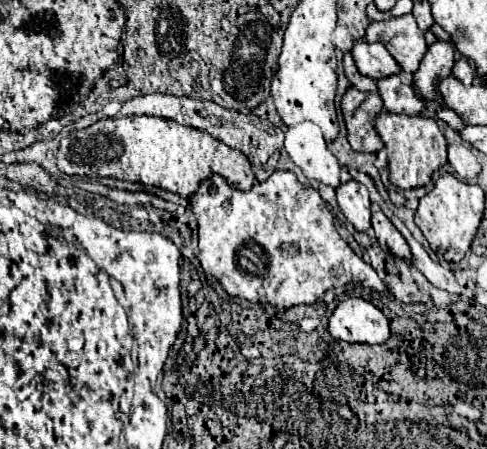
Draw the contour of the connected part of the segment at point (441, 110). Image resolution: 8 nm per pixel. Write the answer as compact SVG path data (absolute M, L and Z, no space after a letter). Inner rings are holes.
M438 107L436 109L436 115L438 115L438 119L442 119L444 123L448 123L454 131L462 131L466 125L464 125L464 121L452 111L452 109L446 109L446 107Z

